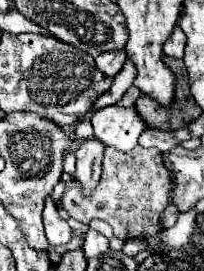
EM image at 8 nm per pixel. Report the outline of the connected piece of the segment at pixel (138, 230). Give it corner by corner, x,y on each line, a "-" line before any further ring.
109,147
109,153
103,159
103,175
91,197
81,197
77,181
67,183
65,195
59,207
69,211
69,215
81,223
91,219
107,221
113,227
115,237
127,239
149,239
159,235
161,223
159,217
167,207
171,189
171,175
163,165
163,157
157,149
135,147
131,153
117,151

